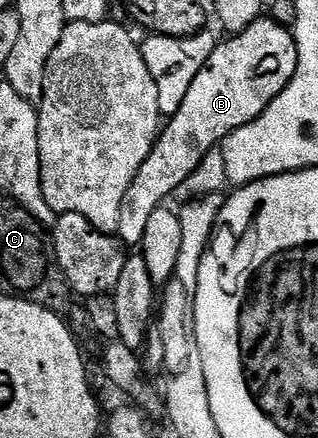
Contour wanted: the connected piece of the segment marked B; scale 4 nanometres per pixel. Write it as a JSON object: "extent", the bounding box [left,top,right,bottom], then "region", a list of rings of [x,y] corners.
{"extent":[116,16,298,248],"region":[[[270,16],[259,18],[258,22],[252,24],[252,28],[248,28],[243,34],[235,34],[225,40],[219,41],[212,56],[208,56],[204,68],[196,72],[196,80],[192,80],[192,88],[188,88],[188,96],[184,96],[184,104],[180,104],[176,113],[169,115],[168,121],[161,127],[148,160],[140,164],[140,172],[136,172],[136,180],[132,180],[132,188],[124,192],[116,237],[127,248],[132,246],[131,242],[142,243],[144,226],[148,224],[152,212],[156,212],[156,208],[167,201],[166,197],[169,199],[174,190],[180,188],[180,184],[184,184],[184,180],[188,180],[192,172],[196,172],[200,160],[204,160],[204,156],[208,156],[208,152],[215,149],[229,134],[236,132],[236,128],[244,128],[244,124],[256,120],[266,111],[268,104],[272,104],[272,100],[280,96],[280,92],[289,84],[296,72],[298,46],[294,43],[294,35]]]}

